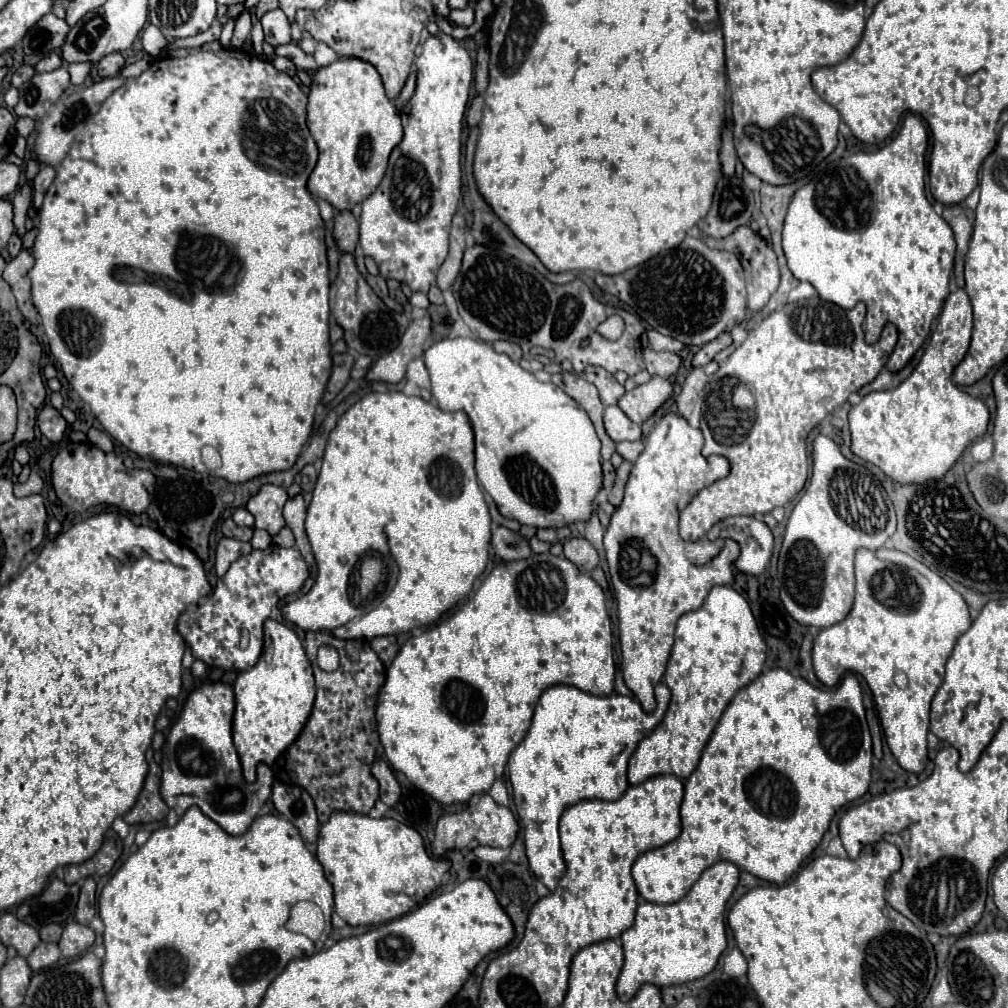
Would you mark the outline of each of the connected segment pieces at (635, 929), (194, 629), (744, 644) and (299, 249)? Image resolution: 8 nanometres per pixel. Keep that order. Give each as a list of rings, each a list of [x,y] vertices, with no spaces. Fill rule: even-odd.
[[[719,861],[701,873],[701,879],[681,901],[671,905],[657,905],[649,901],[639,903],[635,923],[621,935],[625,965],[617,979],[617,997],[627,1003],[643,983],[657,987],[677,985],[711,973],[719,955],[727,947],[723,913],[737,881],[737,865]]]
[[[271,545],[265,551],[251,551],[249,555],[239,557],[231,563],[229,571],[217,581],[213,599],[209,597],[203,605],[197,607],[197,613],[181,613],[177,621],[177,631],[185,639],[185,643],[191,647],[191,653],[195,659],[201,659],[209,667],[219,667],[225,671],[247,671],[251,669],[263,651],[263,623],[271,615],[271,609],[277,606],[287,595],[297,593],[305,579],[309,577],[307,563],[303,561],[299,549],[287,549]]]
[[[729,585],[713,587],[699,609],[681,615],[663,678],[671,689],[671,703],[663,721],[633,751],[627,771],[629,783],[639,785],[663,773],[673,773],[681,779],[691,775],[729,701],[761,673],[765,651],[767,647],[749,603]]]
[[[191,49],[191,53],[181,59],[163,57],[153,61],[147,71],[143,71],[135,79],[129,79],[123,87],[111,93],[99,107],[99,111],[87,121],[85,129],[81,131],[81,137],[77,135],[73,139],[67,157],[57,167],[55,181],[51,183],[43,207],[39,211],[39,229],[33,245],[35,265],[29,271],[31,299],[41,315],[41,323],[49,339],[49,349],[59,361],[71,387],[91,407],[93,415],[99,419],[99,423],[105,427],[112,439],[140,457],[153,457],[155,461],[175,467],[181,466],[198,473],[208,472],[215,476],[217,474],[229,483],[245,483],[265,473],[291,469],[311,433],[315,407],[321,401],[325,383],[331,375],[331,343],[327,325],[329,277],[325,225],[319,217],[319,207],[315,199],[307,191],[307,177],[311,175],[317,163],[317,145],[307,125],[305,129],[301,129],[297,121],[303,119],[305,105],[307,95],[301,91],[301,87],[287,73],[277,71],[267,61],[247,55],[241,49]],[[277,99],[281,101],[281,105],[287,105],[285,111],[269,109],[269,103],[275,103]],[[243,111],[251,111],[253,117],[253,125],[247,131],[247,147],[243,147]],[[183,233],[207,235],[207,247],[221,251],[213,251],[213,255],[217,257],[213,261],[221,265],[195,267],[197,277],[187,277],[187,283],[185,275],[181,275],[175,267],[175,251]]]

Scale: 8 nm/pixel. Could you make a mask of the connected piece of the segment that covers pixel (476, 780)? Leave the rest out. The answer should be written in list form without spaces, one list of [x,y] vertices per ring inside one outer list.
[[[541,553],[541,555],[531,555],[527,559],[521,559],[521,561],[503,561],[487,575],[487,579],[483,581],[479,591],[467,603],[463,603],[451,617],[437,623],[435,627],[425,629],[419,637],[407,639],[405,645],[399,649],[397,657],[393,659],[391,667],[387,669],[385,685],[381,687],[377,697],[375,713],[379,739],[383,743],[383,749],[385,749],[385,755],[389,759],[391,767],[395,771],[403,773],[417,789],[421,789],[423,793],[431,795],[435,801],[445,803],[445,805],[465,803],[475,793],[487,793],[491,789],[493,781],[503,775],[503,769],[507,765],[511,751],[523,741],[523,737],[531,725],[533,709],[535,709],[539,695],[547,687],[557,685],[557,683],[565,683],[565,685],[579,687],[581,691],[587,691],[591,695],[611,695],[614,690],[615,673],[611,621],[607,615],[603,589],[593,581],[593,577],[579,571],[563,555],[557,557],[551,553]]]

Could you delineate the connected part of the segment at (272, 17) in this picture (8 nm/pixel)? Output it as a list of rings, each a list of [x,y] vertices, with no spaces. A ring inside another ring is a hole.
[[[273,9],[261,17],[265,43],[271,47],[279,47],[285,43],[291,43],[291,25],[281,9]]]

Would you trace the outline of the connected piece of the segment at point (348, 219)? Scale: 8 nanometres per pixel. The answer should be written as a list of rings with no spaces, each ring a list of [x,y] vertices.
[[[341,211],[335,215],[333,237],[341,253],[353,253],[359,241],[359,223],[351,215],[351,211]]]

